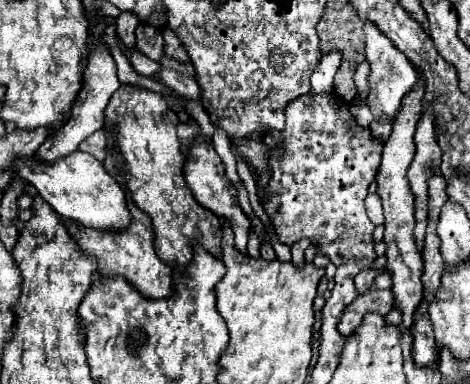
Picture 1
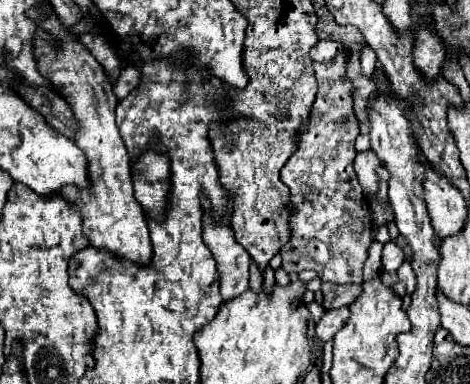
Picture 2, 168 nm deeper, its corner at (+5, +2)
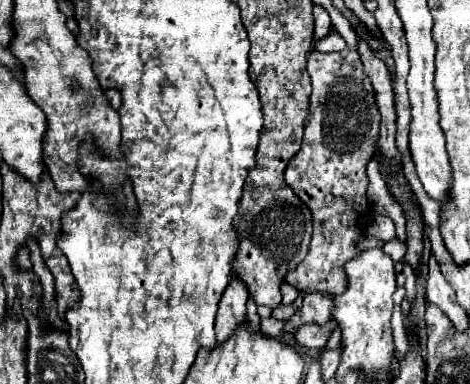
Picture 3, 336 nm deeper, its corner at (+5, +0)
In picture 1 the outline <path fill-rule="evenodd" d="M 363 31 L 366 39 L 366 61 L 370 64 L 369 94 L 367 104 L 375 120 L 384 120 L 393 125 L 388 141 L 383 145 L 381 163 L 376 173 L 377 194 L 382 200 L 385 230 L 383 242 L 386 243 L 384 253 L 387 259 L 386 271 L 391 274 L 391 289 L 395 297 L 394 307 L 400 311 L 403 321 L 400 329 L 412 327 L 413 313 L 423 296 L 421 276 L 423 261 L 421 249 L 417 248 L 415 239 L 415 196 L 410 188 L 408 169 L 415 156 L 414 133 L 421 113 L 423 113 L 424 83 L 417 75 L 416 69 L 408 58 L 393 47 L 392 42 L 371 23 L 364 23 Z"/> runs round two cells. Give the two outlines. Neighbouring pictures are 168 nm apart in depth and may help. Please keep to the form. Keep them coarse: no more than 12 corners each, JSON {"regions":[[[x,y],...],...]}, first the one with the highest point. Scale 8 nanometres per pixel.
{"regions":[[[364,23],[367,104],[395,123],[420,79],[408,58]],[[419,79],[376,173],[394,307],[412,327],[423,296],[408,169],[423,113]]]}

